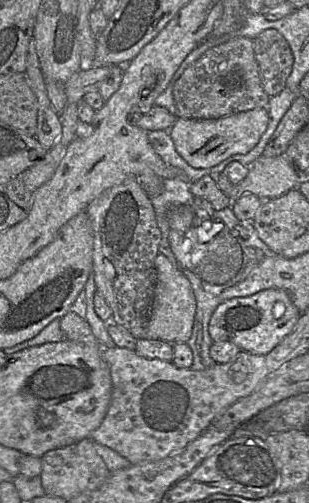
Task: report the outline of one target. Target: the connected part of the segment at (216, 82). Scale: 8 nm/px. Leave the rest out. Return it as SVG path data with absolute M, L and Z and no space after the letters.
M233 37L208 49L175 81L173 97L177 118L215 119L255 108L267 109L270 96L261 84L253 39Z

